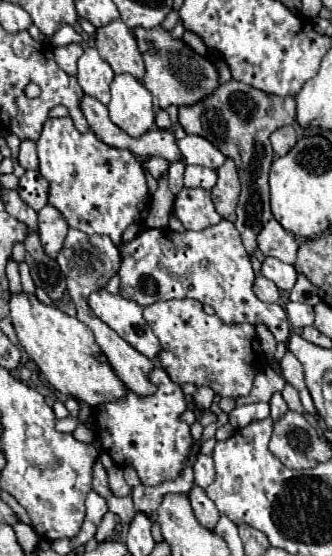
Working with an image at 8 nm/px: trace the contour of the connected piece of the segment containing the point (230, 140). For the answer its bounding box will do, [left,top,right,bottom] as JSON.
[180,80,296,254]

